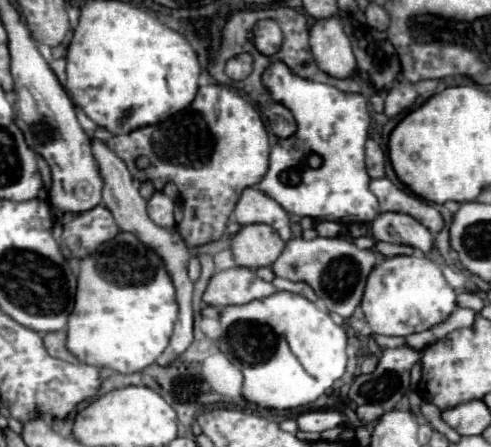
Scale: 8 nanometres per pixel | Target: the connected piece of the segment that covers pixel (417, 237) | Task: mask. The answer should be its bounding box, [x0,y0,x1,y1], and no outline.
[372,213,434,253]

